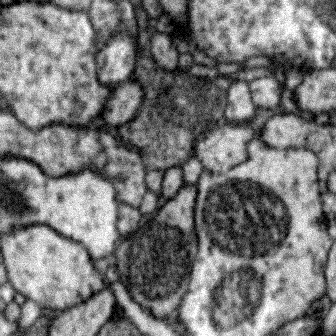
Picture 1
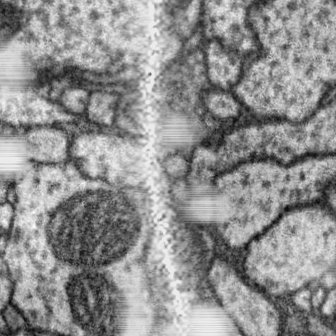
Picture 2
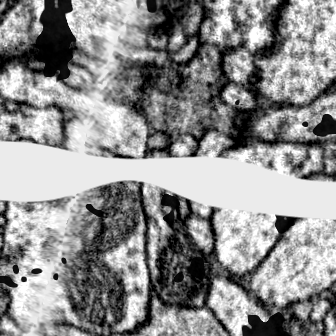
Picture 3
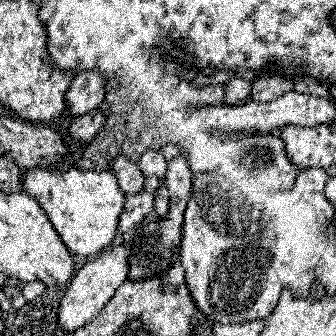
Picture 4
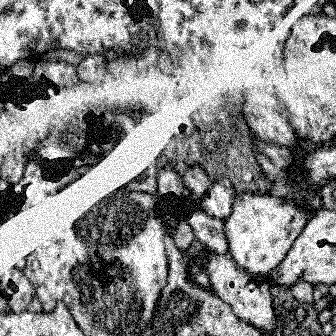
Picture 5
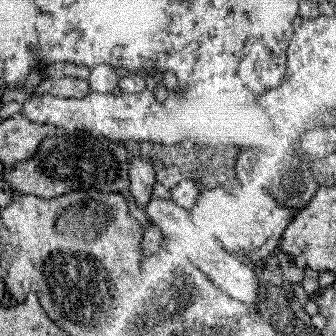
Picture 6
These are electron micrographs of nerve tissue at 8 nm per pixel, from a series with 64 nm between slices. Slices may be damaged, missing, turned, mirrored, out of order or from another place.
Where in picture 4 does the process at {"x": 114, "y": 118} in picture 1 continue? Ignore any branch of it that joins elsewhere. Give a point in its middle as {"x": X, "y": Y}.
{"x": 84, "y": 128}

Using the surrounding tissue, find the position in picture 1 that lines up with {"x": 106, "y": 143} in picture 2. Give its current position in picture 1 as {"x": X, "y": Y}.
{"x": 231, "y": 132}

